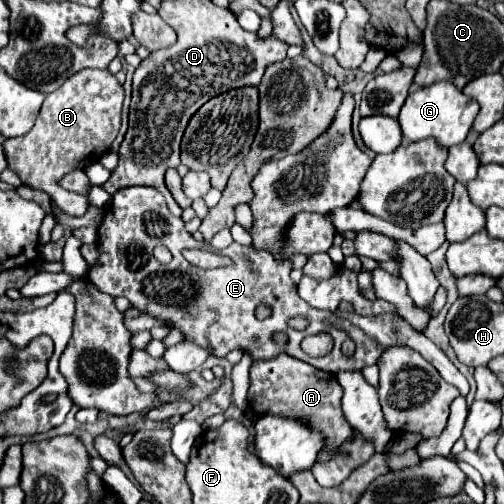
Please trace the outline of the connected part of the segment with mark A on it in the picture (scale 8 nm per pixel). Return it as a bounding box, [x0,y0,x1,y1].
[247,354,353,456]

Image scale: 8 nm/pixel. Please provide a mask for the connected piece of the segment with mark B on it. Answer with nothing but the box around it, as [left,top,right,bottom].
[3,70,123,216]

